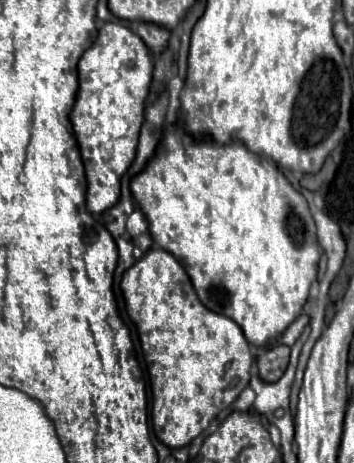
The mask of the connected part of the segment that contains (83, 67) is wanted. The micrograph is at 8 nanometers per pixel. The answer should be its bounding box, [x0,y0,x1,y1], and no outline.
[70,23,154,213]

